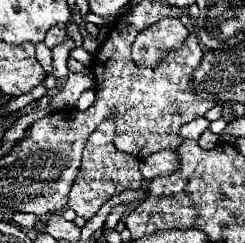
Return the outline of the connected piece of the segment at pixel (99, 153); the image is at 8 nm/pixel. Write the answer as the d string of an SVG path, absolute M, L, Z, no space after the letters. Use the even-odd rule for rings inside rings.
M109 119L109 121L103 121L103 125L99 125L99 129L91 135L91 139L83 149L83 163L81 163L79 175L69 193L69 207L85 221L89 221L105 201L117 197L127 189L139 189L143 183L143 177L139 173L139 161L129 153L115 149L113 133L115 133L115 121Z

